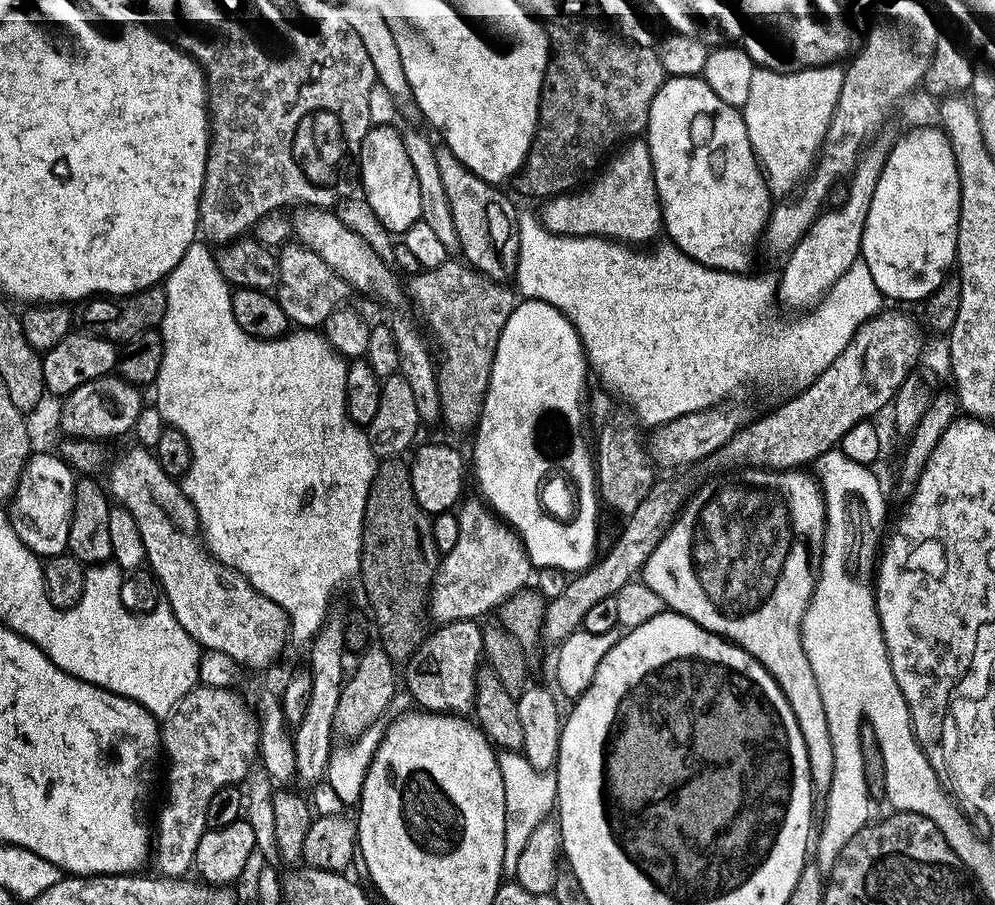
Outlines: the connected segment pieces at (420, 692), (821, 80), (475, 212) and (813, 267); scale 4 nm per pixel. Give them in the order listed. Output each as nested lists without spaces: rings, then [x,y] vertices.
[[[455,620],[441,624],[435,630],[437,632],[429,631],[425,635],[415,654],[403,665],[402,680],[408,683],[406,691],[423,711],[463,717],[473,711],[476,703],[476,674],[484,660],[484,629],[475,620]]]
[[[839,63],[822,64],[818,68],[800,66],[795,70],[797,72],[784,72],[788,70],[757,66],[750,81],[750,98],[746,98],[742,109],[750,146],[756,152],[756,160],[768,178],[804,176],[812,168],[842,89],[844,68]]]
[[[443,146],[436,148],[436,173],[440,176],[450,218],[454,220],[454,234],[458,234],[459,255],[483,276],[491,280],[507,281],[516,267],[516,225],[514,216],[504,209],[501,189],[478,178],[466,165],[458,162],[450,149]]]
[[[875,139],[872,143],[864,148],[859,160],[848,177],[847,198],[842,206],[823,211],[813,220],[811,227],[807,233],[803,235],[800,241],[795,245],[792,251],[785,259],[786,264],[783,272],[780,272],[778,281],[777,299],[781,299],[786,305],[792,308],[802,308],[798,310],[806,310],[817,304],[834,283],[844,275],[848,268],[852,266],[856,259],[859,259],[862,230],[865,229],[866,216],[870,210],[870,203],[874,198],[874,192],[877,190],[878,178],[881,177],[882,170],[885,168],[885,160],[888,157],[889,141]]]

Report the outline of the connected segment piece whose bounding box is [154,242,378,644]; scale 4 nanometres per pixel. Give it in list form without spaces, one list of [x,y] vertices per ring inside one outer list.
[[[193,242],[188,247],[186,254],[182,254],[178,266],[174,266],[174,270],[168,273],[162,287],[166,306],[164,317],[158,325],[158,333],[160,332],[161,338],[164,339],[164,353],[159,353],[158,356],[154,405],[160,412],[163,423],[169,429],[180,431],[189,444],[191,460],[188,471],[182,477],[184,497],[192,503],[200,520],[202,539],[207,551],[226,567],[243,574],[256,592],[260,592],[284,609],[291,639],[293,636],[298,642],[309,643],[327,619],[328,599],[331,598],[332,591],[339,586],[340,580],[348,580],[351,576],[353,579],[360,571],[364,507],[368,501],[368,491],[377,479],[378,460],[373,455],[367,431],[349,419],[346,411],[345,361],[331,352],[325,337],[316,330],[292,330],[275,340],[260,340],[256,336],[246,334],[246,330],[242,330],[232,317],[230,285],[219,272],[216,259],[213,257],[213,249],[203,243]]]

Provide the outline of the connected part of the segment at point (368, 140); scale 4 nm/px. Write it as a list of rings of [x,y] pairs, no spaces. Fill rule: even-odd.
[[[378,124],[368,129],[366,138],[360,143],[358,176],[364,187],[363,199],[368,201],[374,214],[383,222],[389,233],[402,234],[411,224],[421,219],[420,187],[406,155],[406,146],[400,137],[401,129],[392,124]]]

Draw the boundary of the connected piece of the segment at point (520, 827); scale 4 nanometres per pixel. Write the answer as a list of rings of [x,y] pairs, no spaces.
[[[501,751],[497,755],[500,773],[502,774],[503,790],[506,793],[506,841],[503,843],[503,872],[508,878],[515,877],[519,855],[526,846],[536,826],[549,817],[549,812],[556,804],[557,774],[555,769],[544,772],[537,770],[523,753]]]

